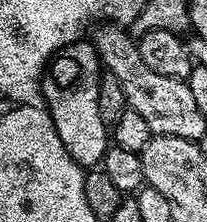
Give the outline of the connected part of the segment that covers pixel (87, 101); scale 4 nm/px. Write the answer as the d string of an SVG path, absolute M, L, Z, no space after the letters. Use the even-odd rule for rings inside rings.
M87 39L60 49L51 58L43 75L43 98L51 112L53 127L57 127L61 143L65 143L65 151L84 167L98 166L109 148L109 126L101 123L101 115L97 112L100 76L99 53Z

